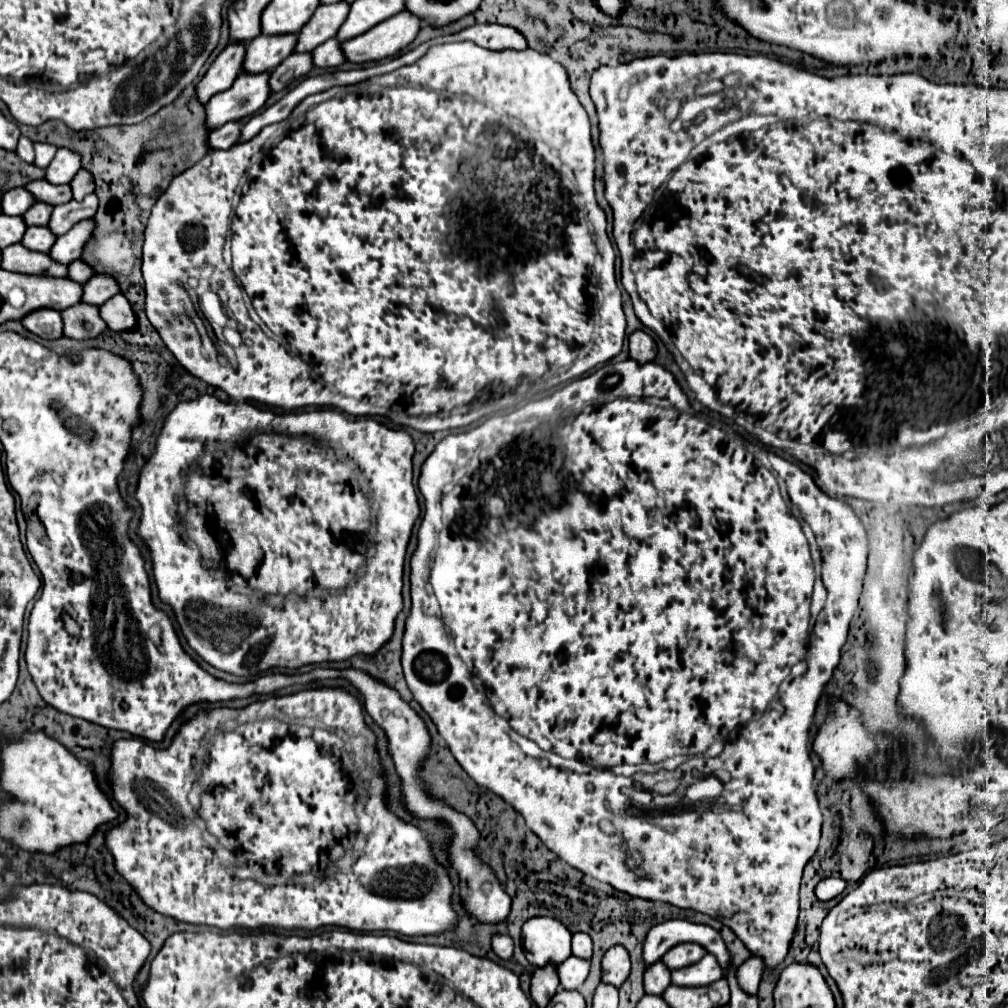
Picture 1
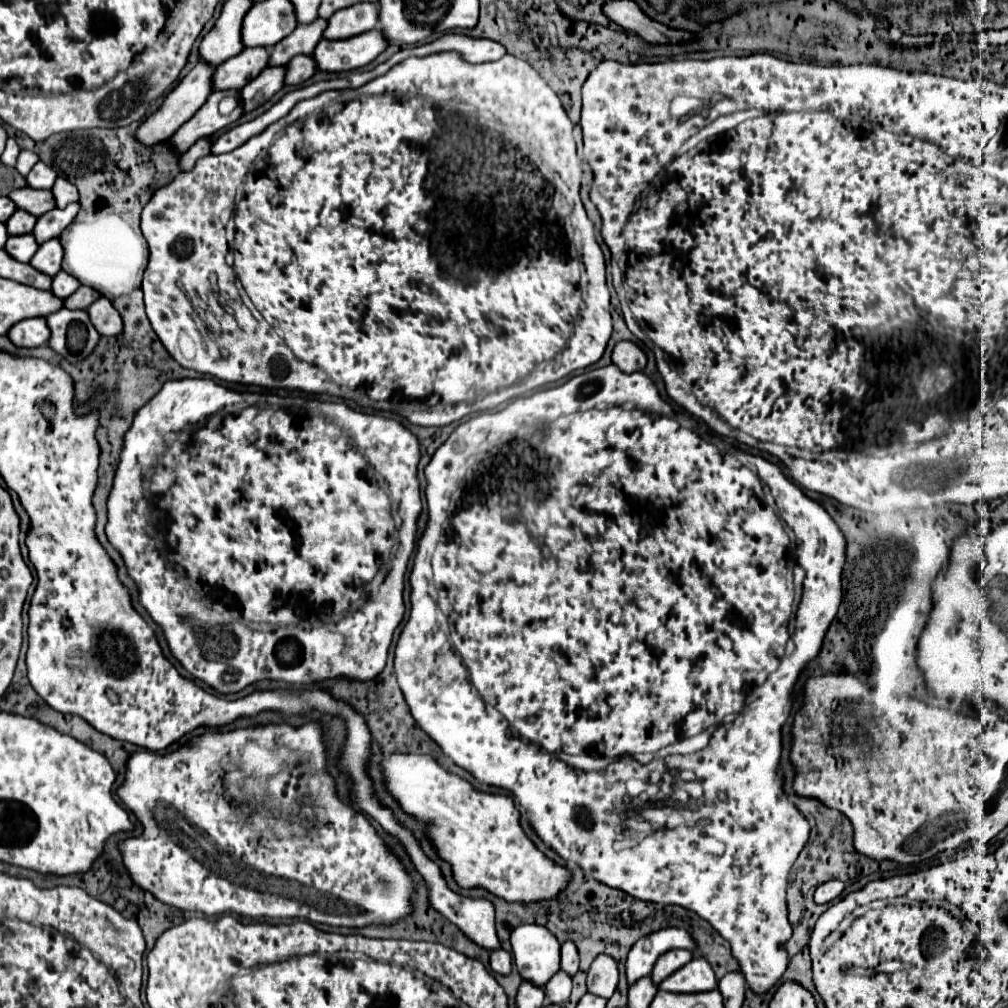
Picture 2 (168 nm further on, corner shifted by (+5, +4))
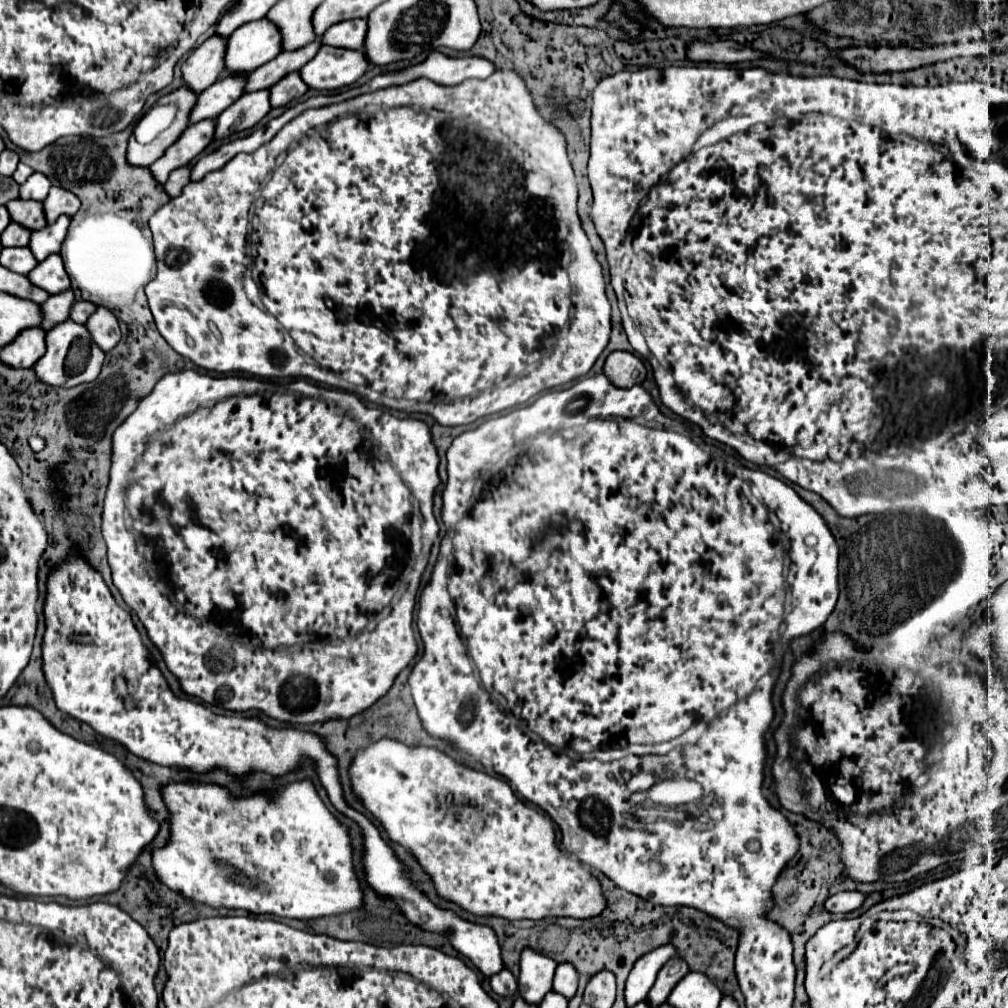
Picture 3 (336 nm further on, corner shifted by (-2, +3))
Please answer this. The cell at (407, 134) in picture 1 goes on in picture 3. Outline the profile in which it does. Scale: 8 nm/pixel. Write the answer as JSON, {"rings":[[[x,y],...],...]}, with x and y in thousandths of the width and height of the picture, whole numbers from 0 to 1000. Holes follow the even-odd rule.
{"rings":[[[490,70],[484,78],[466,78],[452,86],[431,84],[429,80],[415,78],[409,80],[409,84],[377,88],[375,92],[363,92],[335,104],[302,110],[256,150],[244,154],[238,152],[220,168],[206,172],[200,180],[187,182],[177,195],[169,197],[169,201],[149,215],[157,271],[153,279],[145,283],[145,295],[159,332],[175,350],[190,356],[198,366],[214,370],[240,368],[256,374],[304,374],[355,392],[359,392],[357,386],[361,386],[359,394],[367,400],[387,406],[393,404],[405,410],[425,410],[437,422],[464,422],[480,412],[490,412],[518,402],[536,388],[571,378],[587,366],[589,358],[603,342],[605,301],[599,291],[597,265],[593,263],[591,251],[577,229],[572,198],[573,185],[569,180],[567,164],[562,156],[562,140],[558,132],[534,114],[526,90],[514,72]],[[454,116],[466,116],[474,128],[478,126],[482,131],[462,128],[464,124],[449,120],[455,119]],[[516,164],[522,169],[520,172]],[[522,171],[525,172],[523,177]],[[528,173],[541,173],[549,180],[544,199],[522,188],[522,183],[524,187],[526,181],[532,179]],[[250,201],[252,211],[248,231],[246,207]],[[435,207],[438,213],[435,213]],[[244,243],[250,246],[250,276],[257,285],[252,295],[250,288],[244,288]],[[438,267],[442,267],[442,273],[437,275]],[[454,398],[462,398],[462,402],[458,402],[458,410],[454,410]]]}

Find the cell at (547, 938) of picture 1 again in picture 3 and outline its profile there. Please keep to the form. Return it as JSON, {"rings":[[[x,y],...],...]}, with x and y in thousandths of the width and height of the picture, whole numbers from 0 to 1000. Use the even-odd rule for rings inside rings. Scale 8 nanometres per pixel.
{"rings":[[[520,941],[516,951],[516,969],[514,969],[514,985],[526,995],[534,997],[540,987],[548,981],[552,953],[538,945],[530,945],[528,941]]]}

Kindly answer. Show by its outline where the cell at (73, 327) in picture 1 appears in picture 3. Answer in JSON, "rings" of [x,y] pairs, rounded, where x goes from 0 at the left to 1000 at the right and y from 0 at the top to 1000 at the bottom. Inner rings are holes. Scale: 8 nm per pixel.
{"rings":[[[63,318],[56,322],[50,330],[46,330],[46,350],[34,362],[38,378],[48,384],[73,384],[79,380],[93,378],[99,370],[103,358],[103,350],[89,338],[89,330],[85,330],[83,322],[73,322],[73,318]]]}

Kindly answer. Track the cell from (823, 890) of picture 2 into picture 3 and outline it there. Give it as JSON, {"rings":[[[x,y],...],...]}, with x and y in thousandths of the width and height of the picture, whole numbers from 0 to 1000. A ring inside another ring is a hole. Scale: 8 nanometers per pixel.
{"rings":[[[837,884],[837,886],[829,886],[819,894],[819,902],[823,906],[843,906],[855,900],[857,896],[857,888],[851,884]]]}

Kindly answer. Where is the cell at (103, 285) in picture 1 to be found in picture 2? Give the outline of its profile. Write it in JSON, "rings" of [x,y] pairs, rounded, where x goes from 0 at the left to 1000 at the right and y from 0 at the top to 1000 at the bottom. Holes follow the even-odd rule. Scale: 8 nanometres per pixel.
{"rings":[[[80,284],[80,286],[76,286],[76,290],[72,290],[72,292],[64,298],[64,304],[70,306],[70,308],[74,308],[74,306],[82,306],[82,308],[84,308],[84,306],[88,306],[98,294],[100,294],[100,292],[94,290],[92,286]]]}

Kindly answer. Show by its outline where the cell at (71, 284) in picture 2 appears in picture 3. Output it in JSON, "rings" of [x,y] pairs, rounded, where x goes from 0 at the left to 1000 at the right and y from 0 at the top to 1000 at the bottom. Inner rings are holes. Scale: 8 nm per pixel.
{"rings":[[[69,287],[65,291],[58,291],[58,295],[48,295],[48,299],[42,301],[42,309],[40,309],[42,311],[42,320],[40,320],[40,326],[50,328],[56,322],[60,322],[62,318],[65,318],[71,301],[73,301],[73,293],[71,293]]]}

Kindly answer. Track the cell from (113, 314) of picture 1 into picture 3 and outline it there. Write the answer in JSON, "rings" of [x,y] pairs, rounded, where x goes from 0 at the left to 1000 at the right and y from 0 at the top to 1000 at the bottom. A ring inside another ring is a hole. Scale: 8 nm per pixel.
{"rings":[[[97,305],[93,313],[87,314],[87,318],[83,320],[91,338],[103,348],[107,350],[109,346],[115,344],[115,340],[119,338],[119,324],[117,324],[117,316],[103,305]]]}

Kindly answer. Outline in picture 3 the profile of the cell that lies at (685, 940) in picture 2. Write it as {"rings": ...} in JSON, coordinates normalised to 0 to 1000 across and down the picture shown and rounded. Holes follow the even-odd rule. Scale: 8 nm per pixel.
{"rings":[[[659,938],[659,939],[649,941],[647,945],[641,945],[639,949],[631,953],[631,957],[627,959],[621,971],[621,983],[619,983],[621,999],[629,999],[631,995],[641,991],[645,979],[651,973],[655,959],[669,947],[671,947],[671,941],[667,938]]]}

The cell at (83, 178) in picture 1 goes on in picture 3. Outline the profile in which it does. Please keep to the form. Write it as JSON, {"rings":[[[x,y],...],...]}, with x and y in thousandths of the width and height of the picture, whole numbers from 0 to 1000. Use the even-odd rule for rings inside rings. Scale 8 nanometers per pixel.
{"rings":[[[52,186],[42,203],[44,203],[46,221],[52,223],[60,213],[71,215],[79,207],[79,197],[62,186]]]}

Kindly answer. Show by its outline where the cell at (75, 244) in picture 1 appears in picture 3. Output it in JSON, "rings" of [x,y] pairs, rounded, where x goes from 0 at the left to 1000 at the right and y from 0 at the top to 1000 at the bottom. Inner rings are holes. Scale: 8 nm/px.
{"rings":[[[60,253],[48,255],[46,259],[38,261],[28,271],[28,277],[30,277],[32,283],[44,287],[50,293],[58,293],[58,291],[63,291],[63,289],[69,287],[69,277],[67,277],[67,271],[62,263]]]}

